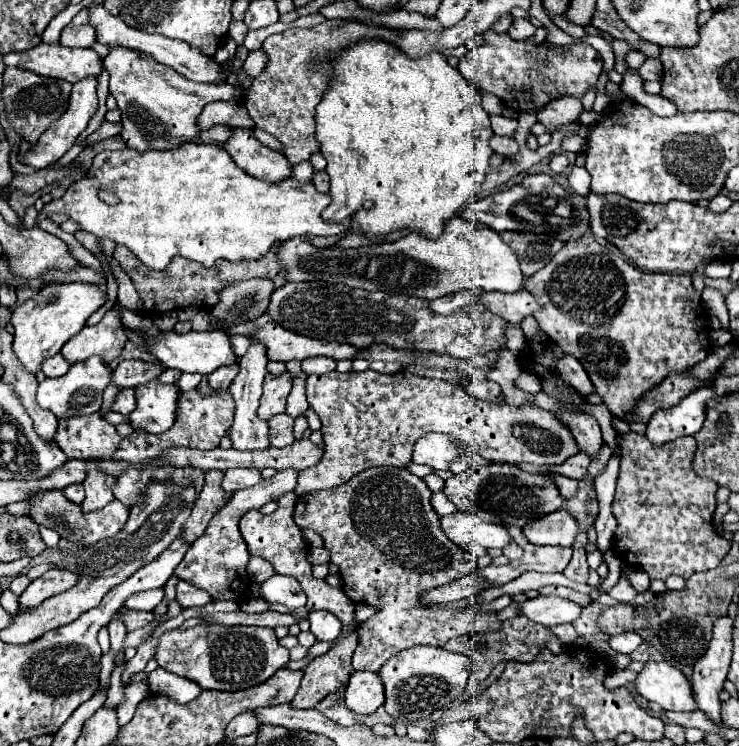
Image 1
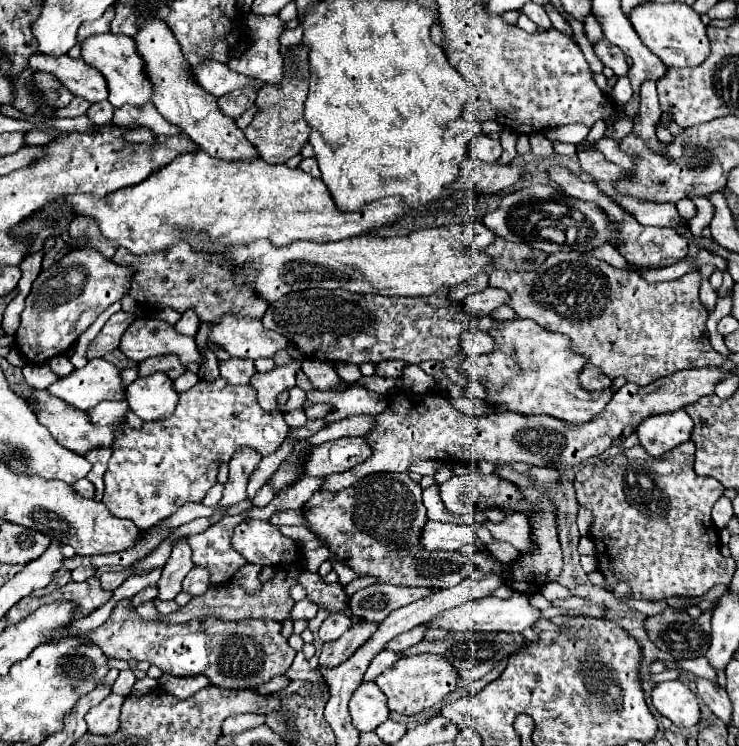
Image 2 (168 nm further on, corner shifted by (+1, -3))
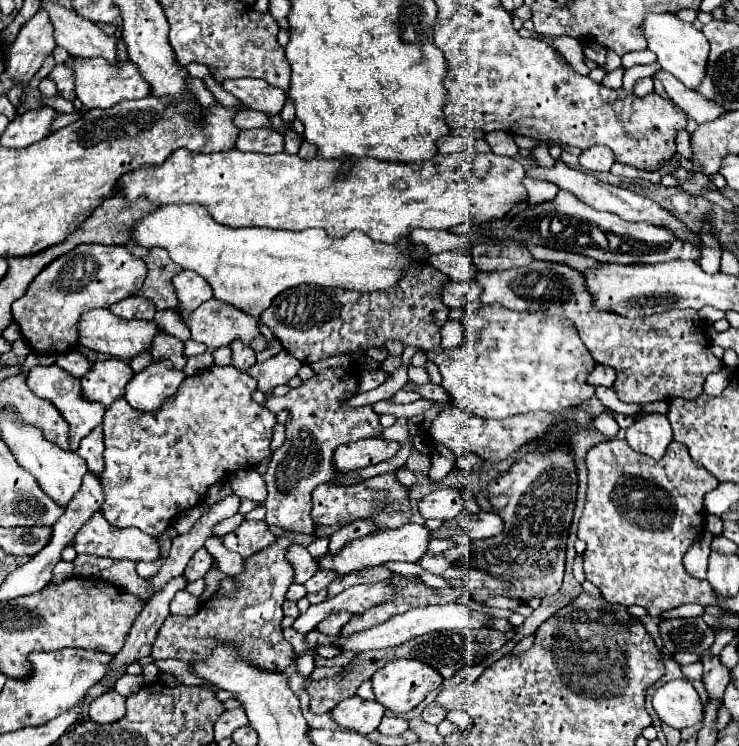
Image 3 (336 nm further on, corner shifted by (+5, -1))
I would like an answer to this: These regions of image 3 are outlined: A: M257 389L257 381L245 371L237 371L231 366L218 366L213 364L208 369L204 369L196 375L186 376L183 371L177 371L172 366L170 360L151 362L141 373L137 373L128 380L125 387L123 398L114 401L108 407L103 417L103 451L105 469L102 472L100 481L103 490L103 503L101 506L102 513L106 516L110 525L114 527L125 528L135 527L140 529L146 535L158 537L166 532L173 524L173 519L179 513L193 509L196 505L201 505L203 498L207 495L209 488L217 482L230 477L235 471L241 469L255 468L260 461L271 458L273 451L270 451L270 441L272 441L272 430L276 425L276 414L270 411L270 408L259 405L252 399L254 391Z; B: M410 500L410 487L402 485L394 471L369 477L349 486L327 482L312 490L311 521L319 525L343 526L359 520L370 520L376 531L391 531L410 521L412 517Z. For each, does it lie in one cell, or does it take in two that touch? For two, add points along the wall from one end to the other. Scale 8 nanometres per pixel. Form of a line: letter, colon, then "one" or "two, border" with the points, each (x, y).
A: two, border (187, 376), (175, 392), (154, 412), (139, 410), (131, 406), (123, 397)
B: one

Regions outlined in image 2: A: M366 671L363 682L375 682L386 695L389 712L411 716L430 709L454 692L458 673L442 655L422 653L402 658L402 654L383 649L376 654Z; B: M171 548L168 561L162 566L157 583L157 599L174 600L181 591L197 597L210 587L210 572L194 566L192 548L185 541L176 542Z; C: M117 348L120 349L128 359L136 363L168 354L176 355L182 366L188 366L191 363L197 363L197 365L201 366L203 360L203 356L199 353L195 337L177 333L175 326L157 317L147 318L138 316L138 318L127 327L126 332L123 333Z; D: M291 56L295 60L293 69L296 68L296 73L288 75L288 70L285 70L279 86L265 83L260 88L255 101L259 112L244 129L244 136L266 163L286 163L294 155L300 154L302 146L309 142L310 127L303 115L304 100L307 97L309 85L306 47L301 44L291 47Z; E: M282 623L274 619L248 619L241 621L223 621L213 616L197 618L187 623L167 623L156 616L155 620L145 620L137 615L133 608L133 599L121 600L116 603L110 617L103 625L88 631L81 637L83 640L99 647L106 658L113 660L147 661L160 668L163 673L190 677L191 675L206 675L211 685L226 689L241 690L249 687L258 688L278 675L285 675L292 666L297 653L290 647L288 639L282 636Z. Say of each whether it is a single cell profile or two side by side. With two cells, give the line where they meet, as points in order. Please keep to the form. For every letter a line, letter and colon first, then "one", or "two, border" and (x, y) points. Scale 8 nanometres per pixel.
A: two, border (401, 658), (398, 658), (388, 666), (375, 681)
B: two, border (195, 566), (182, 580), (182, 590)
C: one
D: one
E: one

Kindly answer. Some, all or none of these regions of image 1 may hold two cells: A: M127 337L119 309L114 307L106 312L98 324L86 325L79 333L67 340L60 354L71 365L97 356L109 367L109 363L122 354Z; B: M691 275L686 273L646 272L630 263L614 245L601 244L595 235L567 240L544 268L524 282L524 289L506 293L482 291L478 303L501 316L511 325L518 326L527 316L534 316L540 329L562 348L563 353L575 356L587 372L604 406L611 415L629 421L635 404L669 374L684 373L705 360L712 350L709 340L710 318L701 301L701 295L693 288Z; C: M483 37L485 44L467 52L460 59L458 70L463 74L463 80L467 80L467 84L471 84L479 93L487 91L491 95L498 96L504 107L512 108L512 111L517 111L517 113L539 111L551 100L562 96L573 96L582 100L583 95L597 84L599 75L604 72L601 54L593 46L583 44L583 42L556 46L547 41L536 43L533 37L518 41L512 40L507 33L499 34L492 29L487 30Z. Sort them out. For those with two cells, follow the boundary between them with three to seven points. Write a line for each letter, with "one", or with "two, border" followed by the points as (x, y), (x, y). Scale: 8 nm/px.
A: one
B: two, border (524, 289), (530, 293), (539, 305), (539, 309), (534, 315)
C: one

